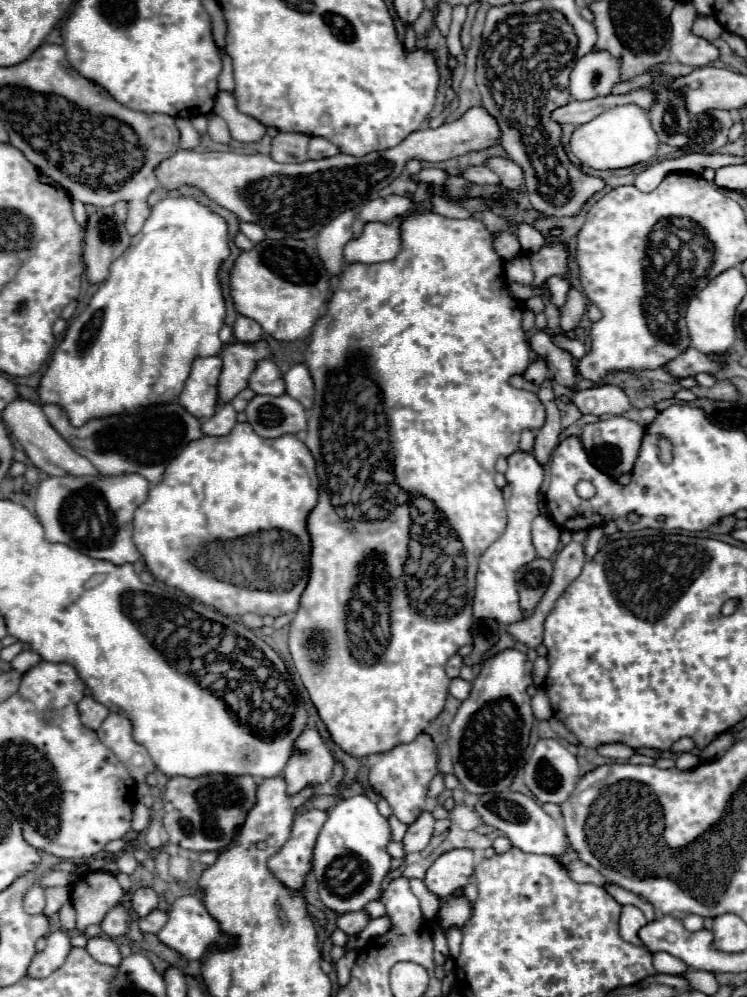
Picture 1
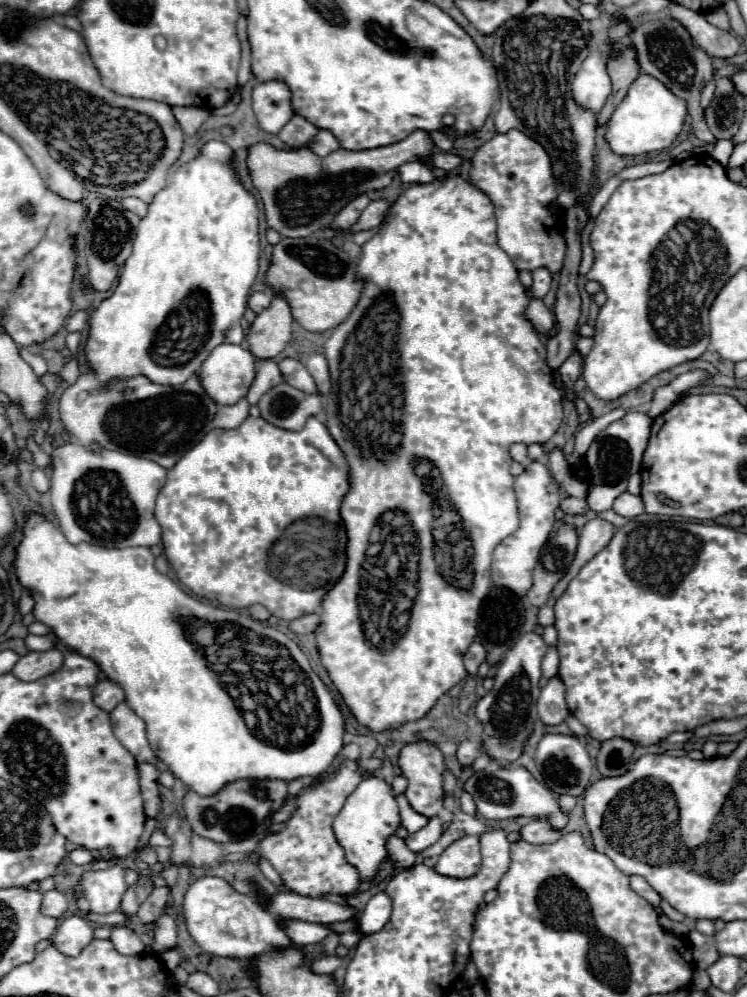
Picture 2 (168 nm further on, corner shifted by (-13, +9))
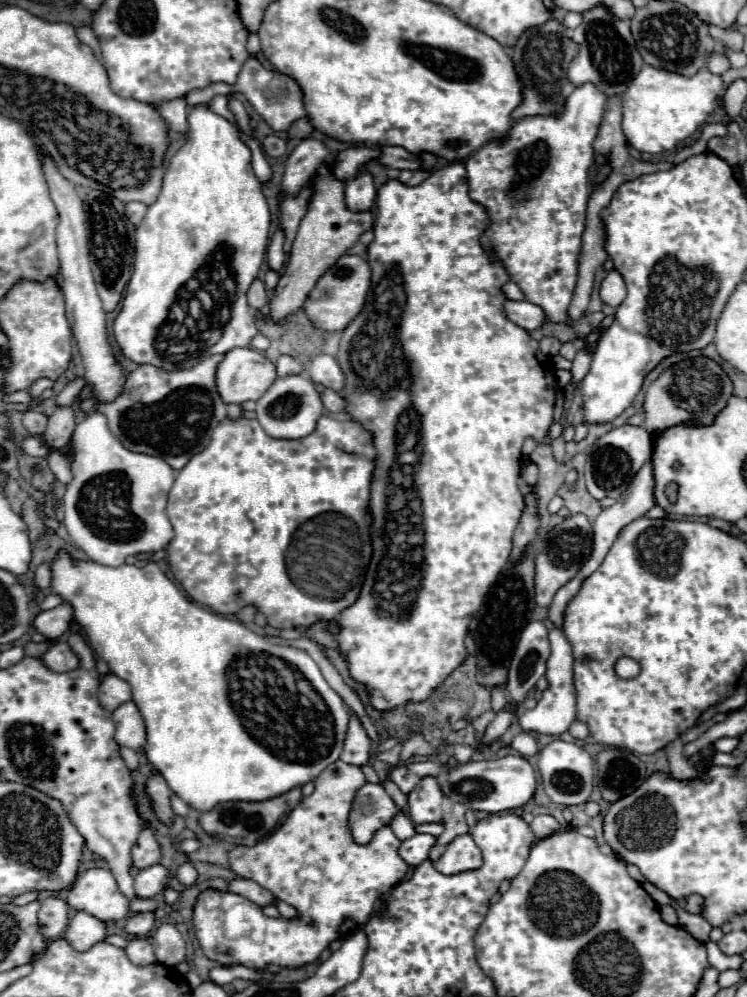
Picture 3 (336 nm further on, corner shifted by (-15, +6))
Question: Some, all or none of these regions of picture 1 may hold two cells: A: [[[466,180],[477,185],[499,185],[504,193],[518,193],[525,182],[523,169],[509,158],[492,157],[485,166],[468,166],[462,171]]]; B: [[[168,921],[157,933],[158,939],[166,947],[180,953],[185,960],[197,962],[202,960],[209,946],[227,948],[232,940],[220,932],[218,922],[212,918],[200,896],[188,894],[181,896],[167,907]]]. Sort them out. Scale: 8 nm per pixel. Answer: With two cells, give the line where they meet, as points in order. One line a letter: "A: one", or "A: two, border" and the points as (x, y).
A: two, border (485, 166), (488, 166), (500, 178), (501, 185)
B: one

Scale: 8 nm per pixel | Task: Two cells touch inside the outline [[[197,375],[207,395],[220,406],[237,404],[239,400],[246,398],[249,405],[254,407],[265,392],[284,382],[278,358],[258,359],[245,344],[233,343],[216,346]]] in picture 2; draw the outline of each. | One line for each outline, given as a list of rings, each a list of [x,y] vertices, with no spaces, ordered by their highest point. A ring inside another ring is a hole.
[[[224,343],[216,346],[198,372],[198,378],[207,395],[217,405],[233,405],[247,397],[249,387],[256,376],[258,358],[245,344]]]
[[[278,358],[276,359],[258,359],[256,366],[256,376],[254,376],[253,383],[249,387],[247,394],[247,402],[254,407],[261,396],[270,388],[275,388],[284,382],[284,377],[281,373]]]

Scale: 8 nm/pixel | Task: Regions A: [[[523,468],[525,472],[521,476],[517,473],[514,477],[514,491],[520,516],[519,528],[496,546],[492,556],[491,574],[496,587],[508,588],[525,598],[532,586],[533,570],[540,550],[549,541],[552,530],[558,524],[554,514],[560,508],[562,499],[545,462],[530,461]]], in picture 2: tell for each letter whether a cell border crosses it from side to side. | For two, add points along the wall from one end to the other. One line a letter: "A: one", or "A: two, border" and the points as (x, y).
A: one

